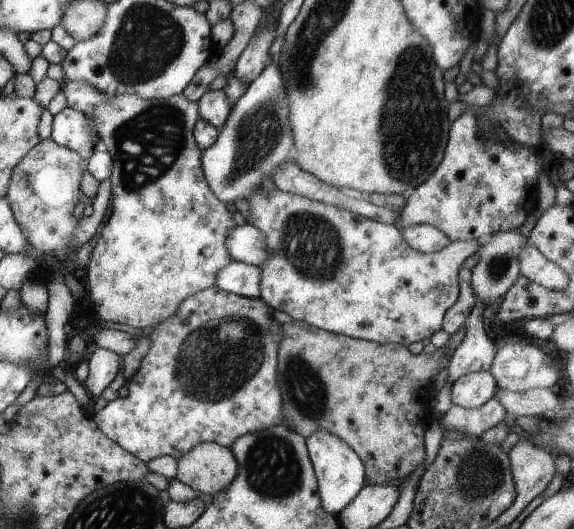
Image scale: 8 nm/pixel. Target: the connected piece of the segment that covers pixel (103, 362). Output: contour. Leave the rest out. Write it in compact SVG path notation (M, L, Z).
M95 348L87 361L88 373L83 380L83 386L87 392L97 399L101 392L107 388L107 385L115 378L119 370L119 358L121 356L113 351Z

